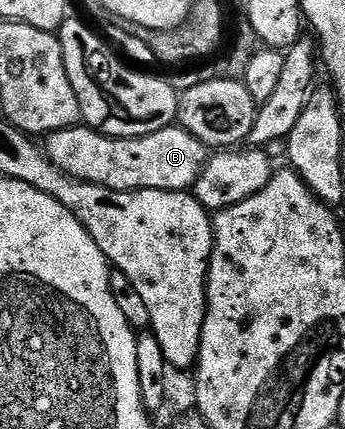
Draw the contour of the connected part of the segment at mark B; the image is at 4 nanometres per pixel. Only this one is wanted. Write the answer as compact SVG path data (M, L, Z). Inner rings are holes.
M75 126L49 133L45 137L44 147L50 161L72 178L117 192L135 192L141 188L164 190L168 194L185 192L193 189L208 159L207 145L201 144L181 126L171 126L127 140L105 136L93 128Z

